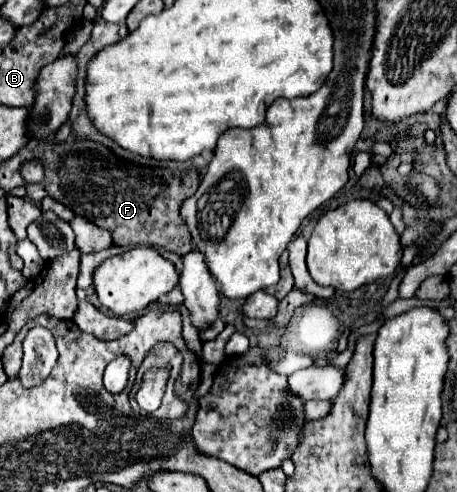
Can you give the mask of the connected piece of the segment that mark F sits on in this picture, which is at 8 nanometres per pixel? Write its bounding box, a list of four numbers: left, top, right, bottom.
[27,142,199,254]

